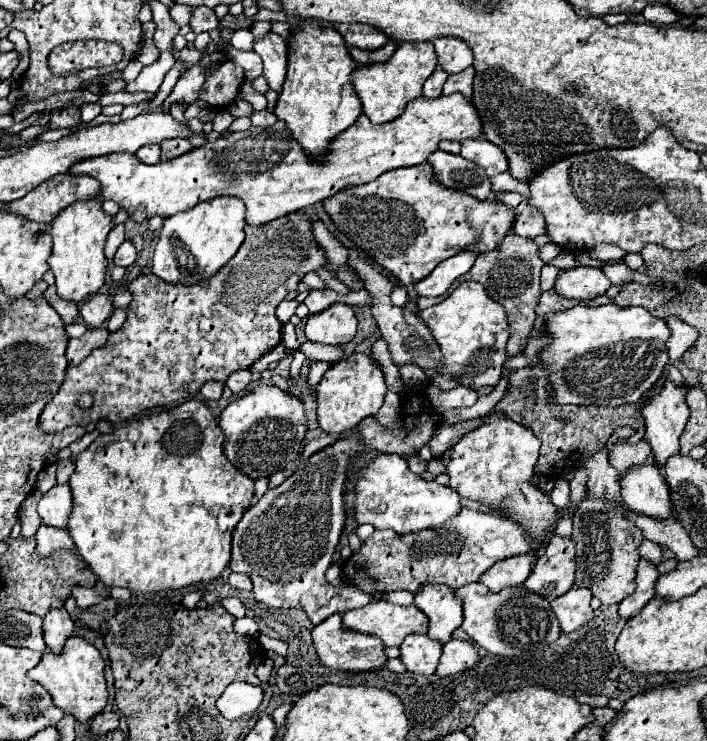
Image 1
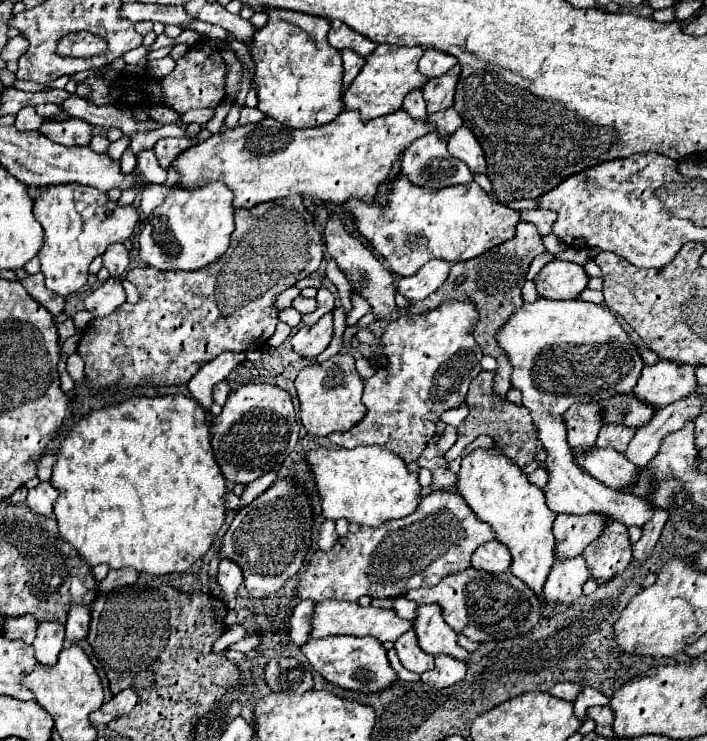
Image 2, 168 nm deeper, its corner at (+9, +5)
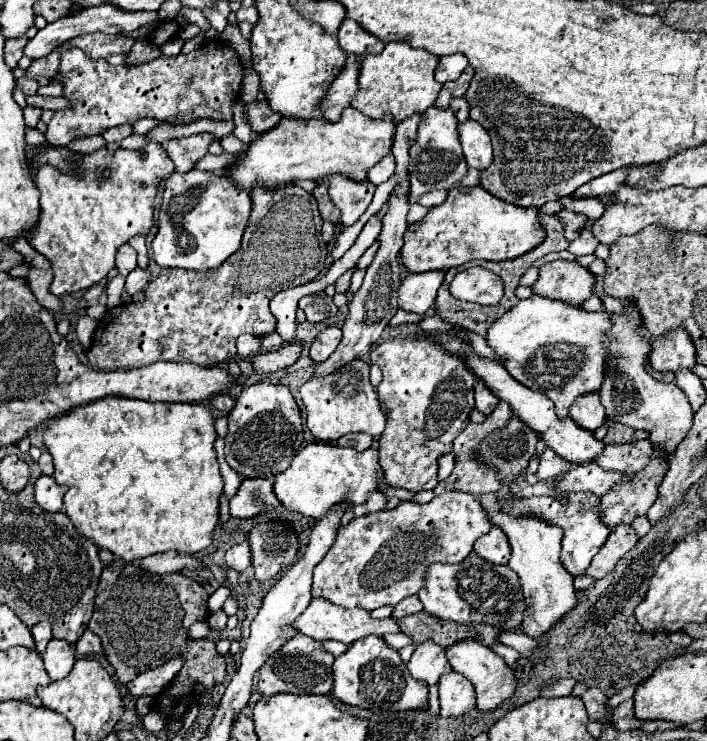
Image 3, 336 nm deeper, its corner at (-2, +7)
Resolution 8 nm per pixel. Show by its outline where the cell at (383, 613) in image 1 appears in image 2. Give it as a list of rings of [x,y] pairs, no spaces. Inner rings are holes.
[[[321,601],[315,607],[315,619],[313,619],[313,637],[327,637],[327,635],[353,635],[353,637],[375,637],[377,641],[395,641],[399,639],[405,631],[413,627],[411,621],[401,619],[395,611],[383,609],[383,607],[361,607],[359,603],[351,601]]]

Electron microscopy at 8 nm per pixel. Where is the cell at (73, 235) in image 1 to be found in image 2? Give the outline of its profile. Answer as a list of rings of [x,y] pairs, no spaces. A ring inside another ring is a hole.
[[[75,183],[41,189],[41,195],[33,205],[33,213],[45,231],[43,247],[39,251],[41,273],[45,275],[45,287],[61,297],[67,297],[69,293],[81,289],[87,283],[91,261],[111,243],[123,243],[125,235],[133,233],[135,223],[139,219],[137,211],[131,205],[119,207],[97,189]]]

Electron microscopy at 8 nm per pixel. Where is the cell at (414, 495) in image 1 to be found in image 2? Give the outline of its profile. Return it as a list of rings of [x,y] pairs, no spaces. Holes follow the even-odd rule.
[[[359,445],[355,449],[313,449],[305,455],[315,475],[321,495],[323,515],[327,519],[345,517],[349,523],[379,527],[391,519],[411,515],[421,501],[421,485],[417,473],[409,473],[405,461],[393,451],[379,445]]]

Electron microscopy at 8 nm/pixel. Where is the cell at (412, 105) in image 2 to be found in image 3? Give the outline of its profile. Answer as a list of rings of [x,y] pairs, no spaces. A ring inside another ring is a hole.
[[[420,113],[412,115],[408,121],[402,121],[400,125],[396,125],[396,135],[394,135],[394,145],[392,145],[392,153],[396,157],[396,177],[398,177],[398,187],[394,189],[394,195],[390,199],[390,211],[388,217],[384,217],[382,221],[382,233],[380,233],[380,249],[372,261],[372,265],[366,271],[364,283],[362,287],[354,293],[354,299],[348,303],[348,317],[342,325],[344,337],[342,343],[338,345],[338,349],[332,353],[332,357],[328,357],[328,361],[316,365],[314,369],[314,377],[326,377],[330,373],[334,373],[336,369],[344,367],[346,363],[352,363],[354,359],[360,359],[362,355],[370,353],[372,345],[380,339],[382,331],[386,329],[386,325],[390,323],[390,319],[396,315],[398,305],[396,305],[396,289],[400,287],[402,281],[402,269],[398,267],[398,255],[400,249],[404,245],[402,235],[406,231],[406,215],[408,215],[408,177],[406,177],[406,167],[408,167],[408,145],[412,145],[414,137],[416,137],[416,129],[418,129],[418,119]]]

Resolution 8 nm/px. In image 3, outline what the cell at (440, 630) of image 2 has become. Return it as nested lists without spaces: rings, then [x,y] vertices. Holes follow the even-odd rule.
[[[462,641],[460,645],[452,645],[446,653],[448,653],[448,661],[450,661],[452,669],[458,671],[460,675],[464,675],[466,679],[470,679],[472,685],[476,687],[478,711],[494,711],[514,695],[514,689],[516,689],[514,671],[504,663],[504,659],[500,655],[496,655],[488,647],[484,647],[476,641]]]

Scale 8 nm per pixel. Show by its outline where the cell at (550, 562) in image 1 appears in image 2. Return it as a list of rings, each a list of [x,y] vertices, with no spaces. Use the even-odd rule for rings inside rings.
[[[557,515],[553,523],[553,535],[555,535],[555,559],[573,559],[581,555],[581,551],[589,545],[589,541],[597,539],[597,535],[605,529],[605,523],[609,519],[601,515]]]

